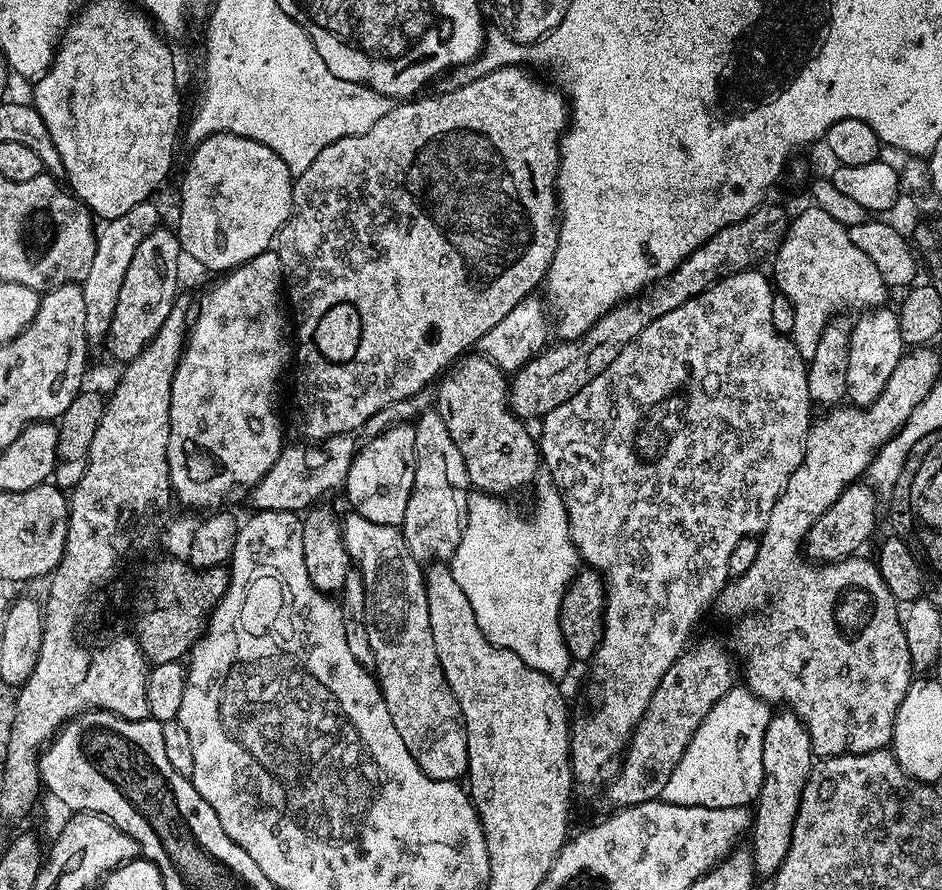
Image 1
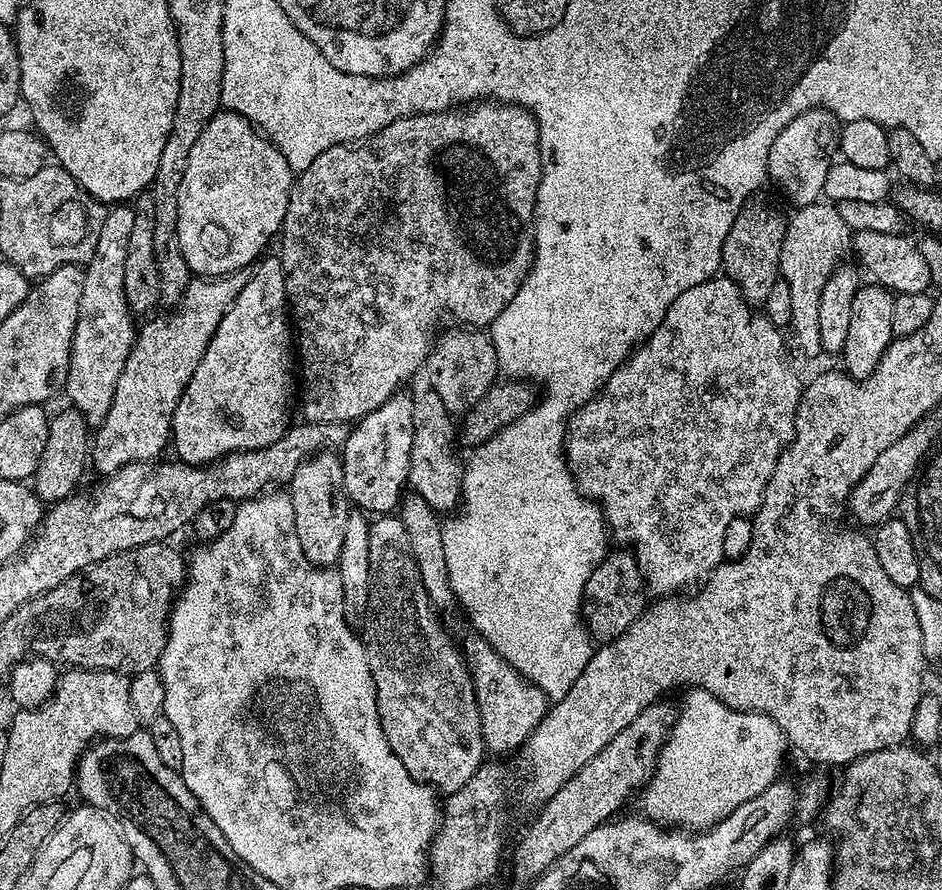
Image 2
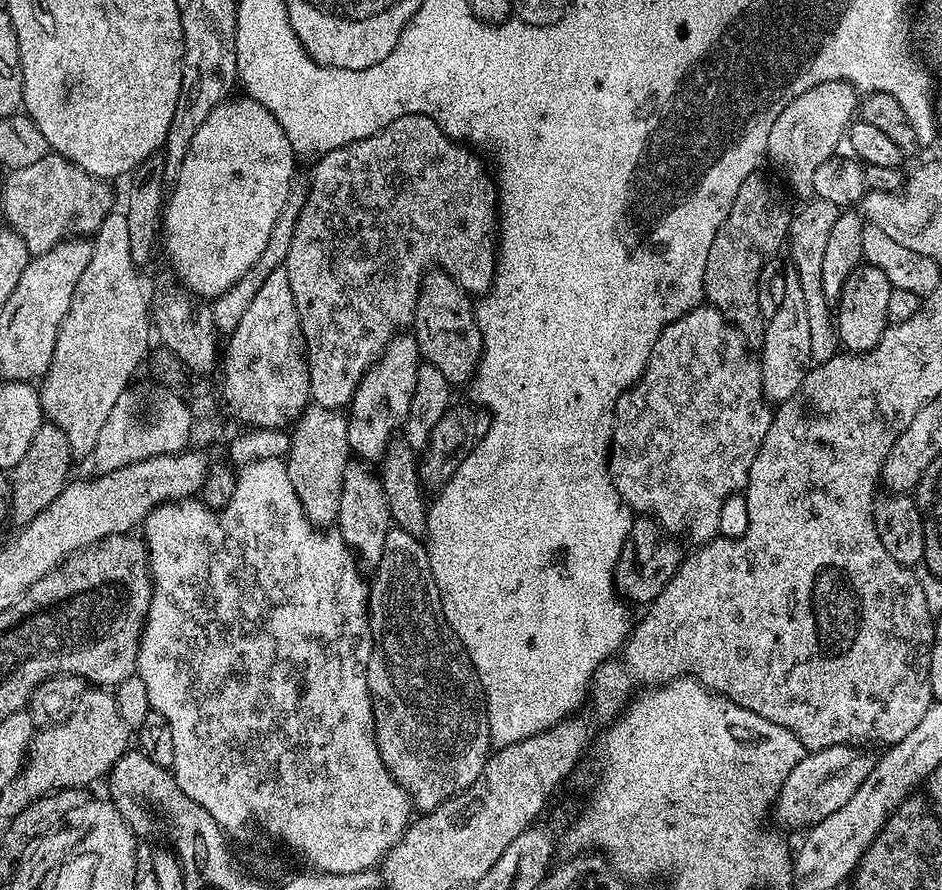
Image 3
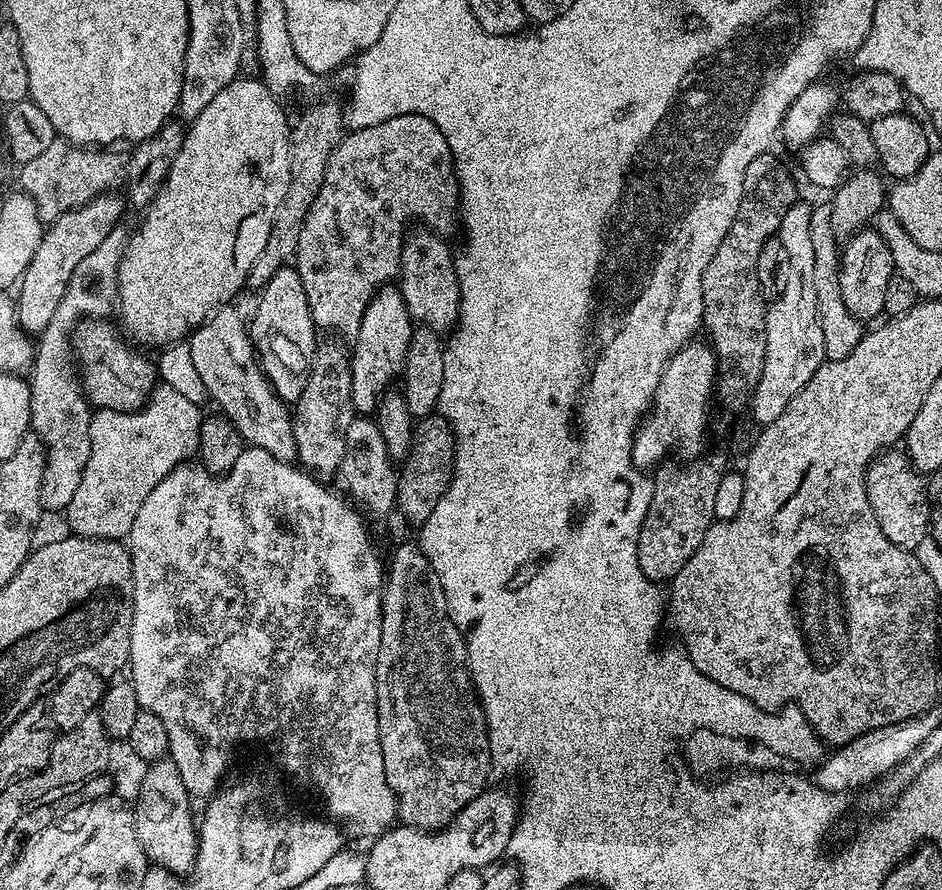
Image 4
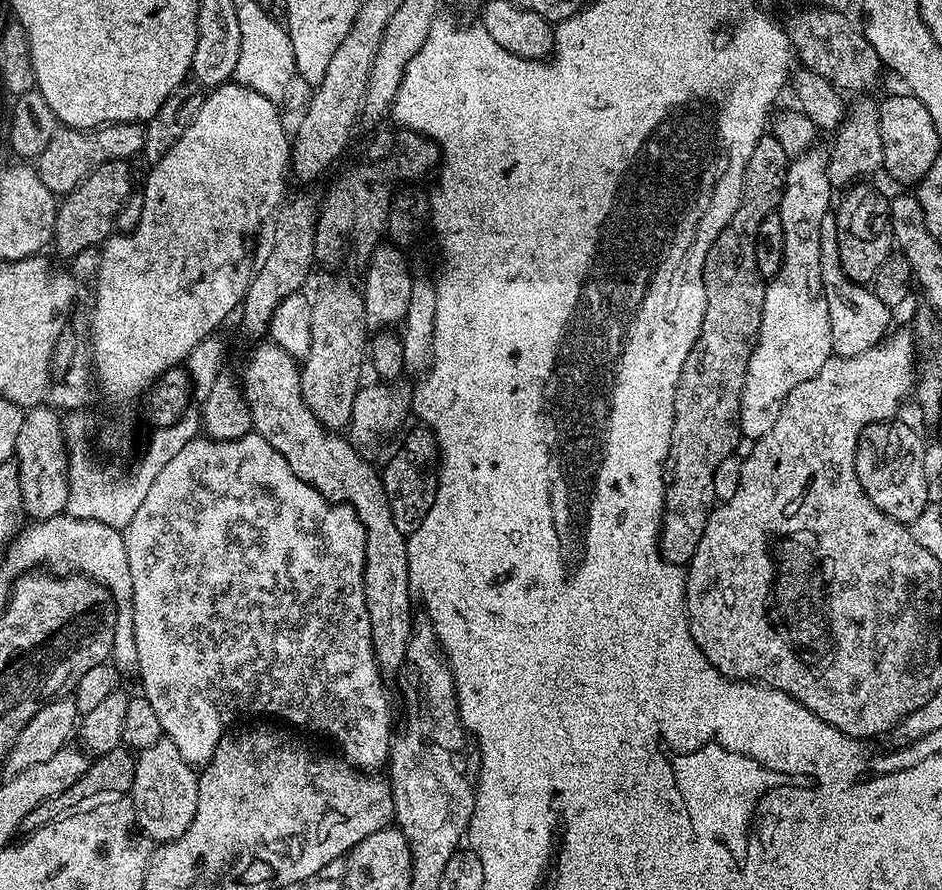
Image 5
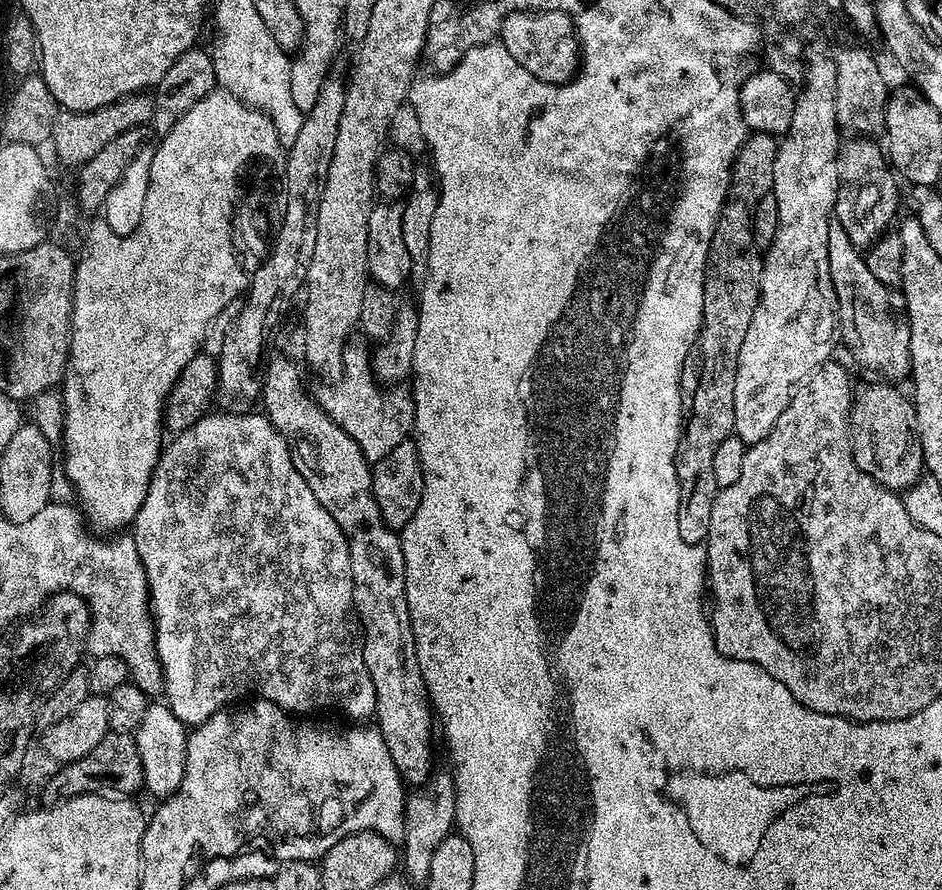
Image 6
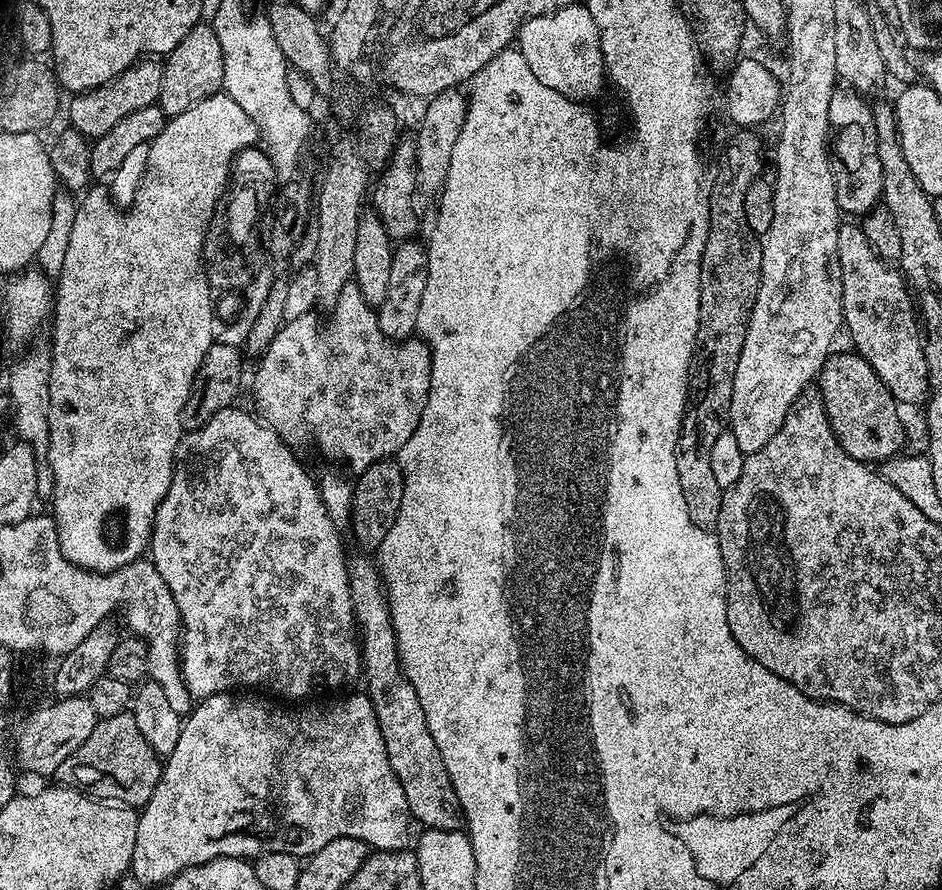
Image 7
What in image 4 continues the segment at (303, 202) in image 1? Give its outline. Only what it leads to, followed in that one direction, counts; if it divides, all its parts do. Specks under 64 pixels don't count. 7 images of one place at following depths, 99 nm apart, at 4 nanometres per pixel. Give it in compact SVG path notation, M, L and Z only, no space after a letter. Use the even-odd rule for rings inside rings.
M398 114L386 122L378 122L374 126L357 128L349 131L340 145L330 154L330 162L326 166L326 178L322 178L322 190L318 190L318 198L314 198L314 206L310 206L310 214L306 214L306 222L302 226L302 238L298 238L298 250L294 257L294 267L302 278L302 286L306 290L306 302L310 302L310 314L315 322L317 329L328 332L348 332L354 334L360 328L362 316L366 314L366 308L381 288L389 282L395 281L400 274L400 255L404 245L404 237L409 231L408 223L411 220L421 220L425 224L425 229L431 230L436 234L448 234L452 227L458 224L458 205L460 203L460 182L456 179L456 165L452 162L450 146L430 122L422 114Z

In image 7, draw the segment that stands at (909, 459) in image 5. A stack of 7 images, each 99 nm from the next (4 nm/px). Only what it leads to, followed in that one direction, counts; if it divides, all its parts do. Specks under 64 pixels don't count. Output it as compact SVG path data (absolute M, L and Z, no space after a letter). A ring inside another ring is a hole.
M858 354L836 355L829 355L828 361L821 366L818 391L842 450L846 450L850 458L865 462L885 462L901 455L900 447L904 444L904 424L900 421L902 412L895 408L895 398L890 390L886 390L882 378L874 374L870 362Z

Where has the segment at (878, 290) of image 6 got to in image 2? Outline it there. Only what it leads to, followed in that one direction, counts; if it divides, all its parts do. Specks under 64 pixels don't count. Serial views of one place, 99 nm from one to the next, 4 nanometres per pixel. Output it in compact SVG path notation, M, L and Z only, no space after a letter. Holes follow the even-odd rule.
M817 202L797 207L793 212L793 216L787 217L788 229L782 242L780 279L790 286L790 332L796 335L796 344L806 355L816 356L822 352L818 338L818 298L822 298L822 286L826 286L836 265L845 259L844 251L849 251L850 233L835 203Z

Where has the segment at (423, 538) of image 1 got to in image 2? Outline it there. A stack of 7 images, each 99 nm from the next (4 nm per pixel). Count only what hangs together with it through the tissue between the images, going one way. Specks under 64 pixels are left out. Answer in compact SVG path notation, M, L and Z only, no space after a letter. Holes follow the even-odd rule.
M431 390L423 391L414 396L414 442L410 445L408 484L411 491L421 496L433 511L448 514L461 503L462 464L456 461L456 452L452 449L454 416L446 410L446 406L442 406L442 398L438 398L438 394Z

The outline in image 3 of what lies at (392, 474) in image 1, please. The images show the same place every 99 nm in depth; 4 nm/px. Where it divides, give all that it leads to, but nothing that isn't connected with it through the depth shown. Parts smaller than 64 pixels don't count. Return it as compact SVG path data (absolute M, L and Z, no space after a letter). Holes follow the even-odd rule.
M397 334L385 346L384 353L356 387L356 393L352 396L351 405L346 412L348 447L355 455L357 452L364 459L361 461L383 461L384 451L403 429L404 419L410 414L410 398L414 398L414 385L418 382L421 363L416 337L411 334Z

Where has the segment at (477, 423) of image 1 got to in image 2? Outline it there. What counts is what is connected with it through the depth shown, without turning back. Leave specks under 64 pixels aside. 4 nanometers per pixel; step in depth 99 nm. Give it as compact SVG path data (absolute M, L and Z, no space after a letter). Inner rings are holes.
M464 326L452 327L456 328L449 332L441 331L435 337L432 349L428 351L428 359L424 361L423 371L428 372L427 387L438 394L438 398L442 398L442 406L446 406L450 413L463 414L497 383L498 365L492 337L487 331L469 330Z

